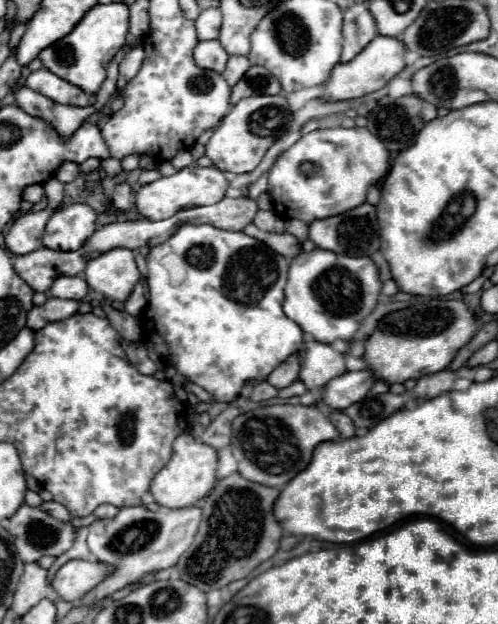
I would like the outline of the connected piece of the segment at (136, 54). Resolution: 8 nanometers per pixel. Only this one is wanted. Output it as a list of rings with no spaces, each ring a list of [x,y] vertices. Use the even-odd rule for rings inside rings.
[[[134,47],[120,63],[120,77],[118,77],[118,89],[124,89],[126,83],[138,73],[140,65],[144,61],[144,49]]]

